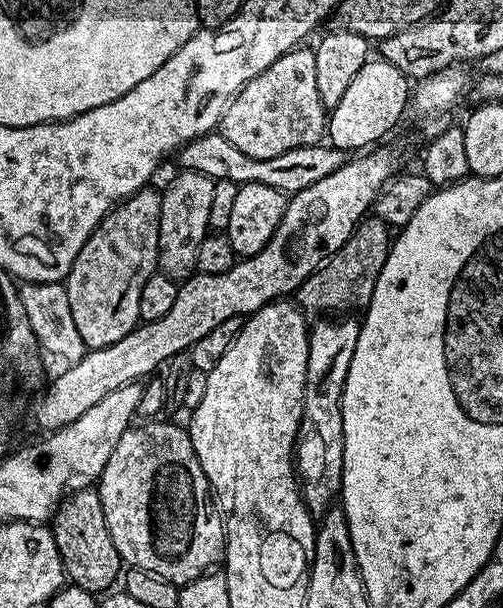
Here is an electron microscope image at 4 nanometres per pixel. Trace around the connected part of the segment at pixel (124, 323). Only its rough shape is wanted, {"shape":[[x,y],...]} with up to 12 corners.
{"shape":[[164,197],[113,207],[74,257],[66,288],[88,349],[141,322],[157,274]]}

